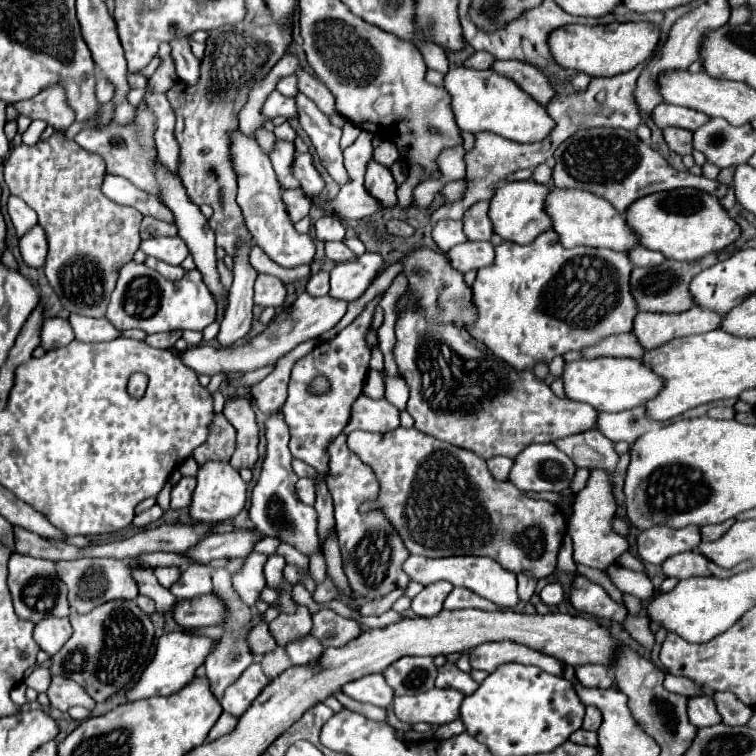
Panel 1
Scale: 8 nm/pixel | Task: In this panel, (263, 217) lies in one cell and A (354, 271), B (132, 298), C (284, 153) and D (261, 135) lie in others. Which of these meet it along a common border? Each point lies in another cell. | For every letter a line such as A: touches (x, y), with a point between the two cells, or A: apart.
A: apart
B: apart
C: touches (275, 172)
D: touches (259, 145)

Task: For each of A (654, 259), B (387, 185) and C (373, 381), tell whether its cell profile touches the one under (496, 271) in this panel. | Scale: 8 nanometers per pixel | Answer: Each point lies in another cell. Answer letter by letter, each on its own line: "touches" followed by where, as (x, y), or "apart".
A: touches (629, 259)
B: apart
C: apart

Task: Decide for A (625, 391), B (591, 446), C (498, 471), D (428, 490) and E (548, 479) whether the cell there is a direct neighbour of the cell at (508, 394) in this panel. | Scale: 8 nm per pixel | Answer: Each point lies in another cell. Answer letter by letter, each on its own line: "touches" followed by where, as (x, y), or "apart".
A: touches (584, 402)
B: touches (573, 434)
C: touches (500, 455)
D: touches (450, 443)
E: touches (532, 444)

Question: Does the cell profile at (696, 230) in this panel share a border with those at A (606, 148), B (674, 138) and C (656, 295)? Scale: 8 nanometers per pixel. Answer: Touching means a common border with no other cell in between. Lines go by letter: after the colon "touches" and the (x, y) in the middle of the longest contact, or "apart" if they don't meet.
A: touches (670, 190)
B: apart
C: touches (691, 260)

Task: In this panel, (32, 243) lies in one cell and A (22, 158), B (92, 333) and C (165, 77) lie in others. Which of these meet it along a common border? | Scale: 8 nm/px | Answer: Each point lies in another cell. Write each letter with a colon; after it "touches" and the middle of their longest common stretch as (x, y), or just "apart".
A: touches (47, 242)
B: apart
C: apart

